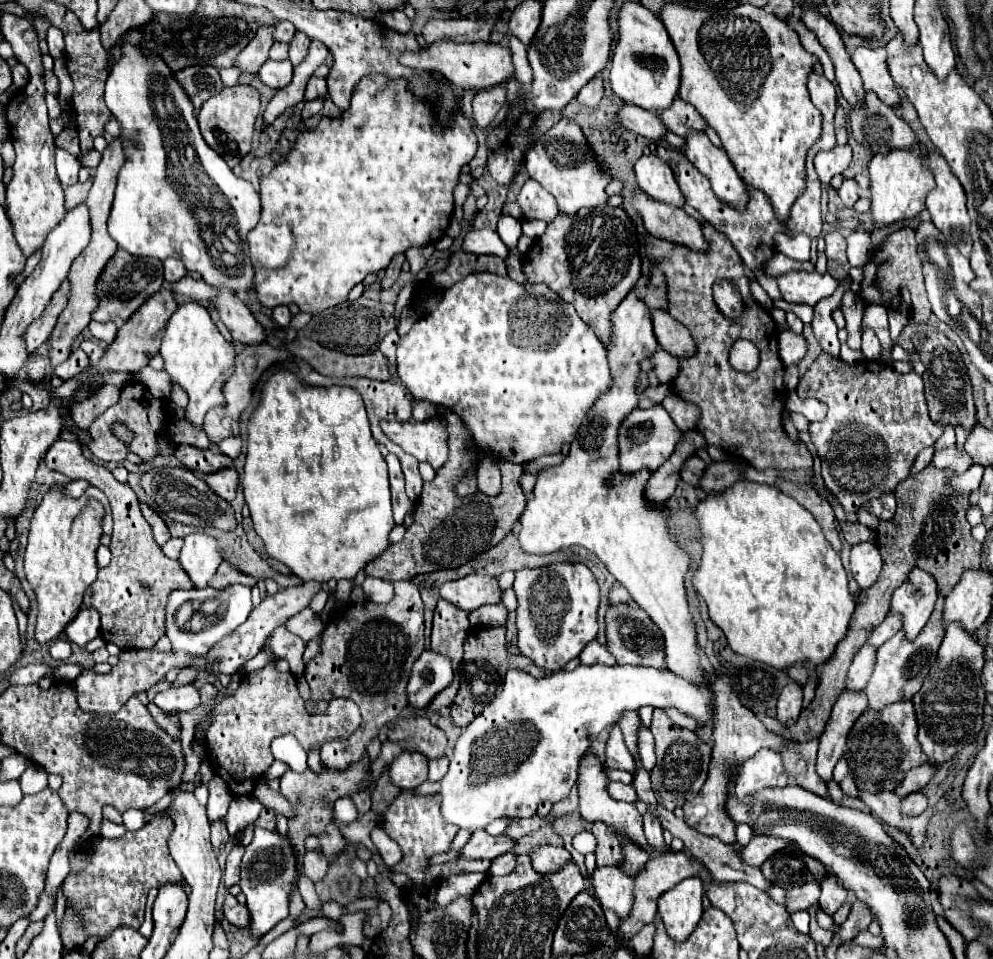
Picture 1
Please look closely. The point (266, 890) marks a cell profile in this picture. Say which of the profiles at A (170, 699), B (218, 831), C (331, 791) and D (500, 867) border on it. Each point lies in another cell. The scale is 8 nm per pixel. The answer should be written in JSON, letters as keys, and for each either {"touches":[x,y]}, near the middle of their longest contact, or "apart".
{"A":"apart","B":"apart","C":{"touches":[292,849]},"D":"apart"}

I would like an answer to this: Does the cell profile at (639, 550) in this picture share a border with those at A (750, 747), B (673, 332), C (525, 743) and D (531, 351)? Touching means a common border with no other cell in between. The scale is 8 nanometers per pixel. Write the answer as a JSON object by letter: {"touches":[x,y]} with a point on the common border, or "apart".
{"A":{"touches":[708,682]},"B":{"touches":[653,329]},"C":{"touches":[688,680]},"D":{"touches":[600,396]}}

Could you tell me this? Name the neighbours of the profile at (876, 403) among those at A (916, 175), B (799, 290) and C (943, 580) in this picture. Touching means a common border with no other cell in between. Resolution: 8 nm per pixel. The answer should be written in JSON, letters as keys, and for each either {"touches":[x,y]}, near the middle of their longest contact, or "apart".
{"A":"apart","B":"apart","C":{"touches":[899,483]}}

